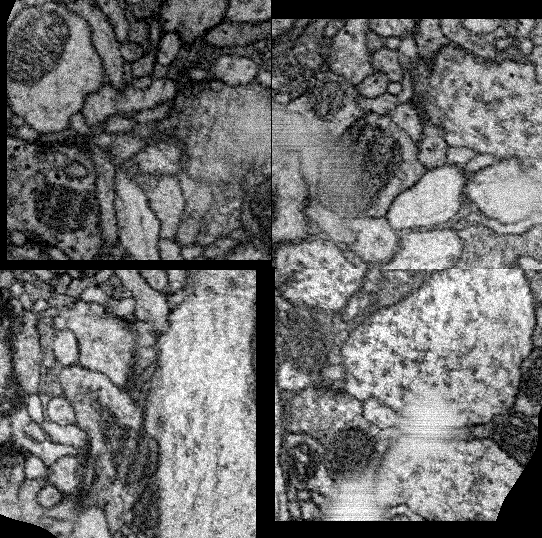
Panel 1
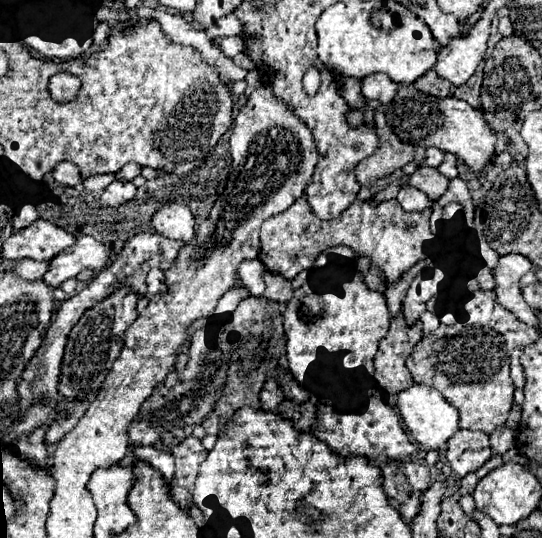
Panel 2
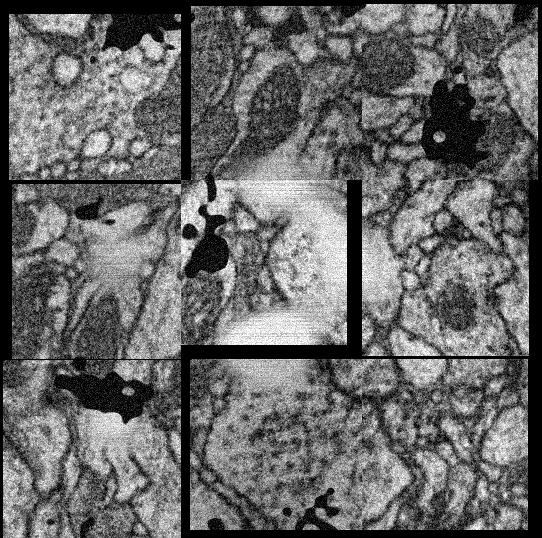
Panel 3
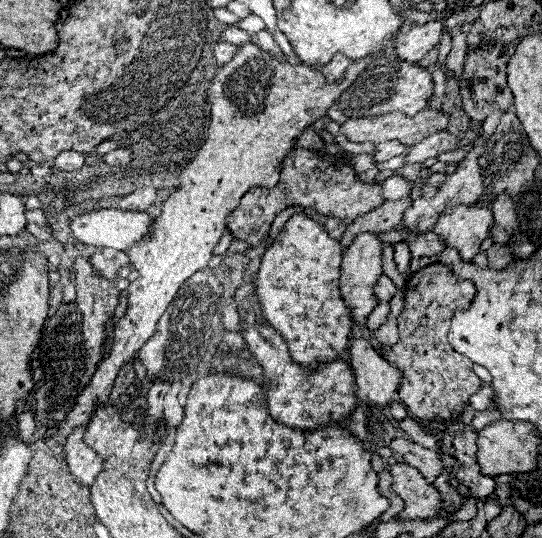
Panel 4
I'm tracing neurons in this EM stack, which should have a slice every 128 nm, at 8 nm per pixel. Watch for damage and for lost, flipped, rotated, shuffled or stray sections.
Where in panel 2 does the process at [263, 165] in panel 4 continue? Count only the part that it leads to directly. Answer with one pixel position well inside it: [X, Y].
[272, 154]

